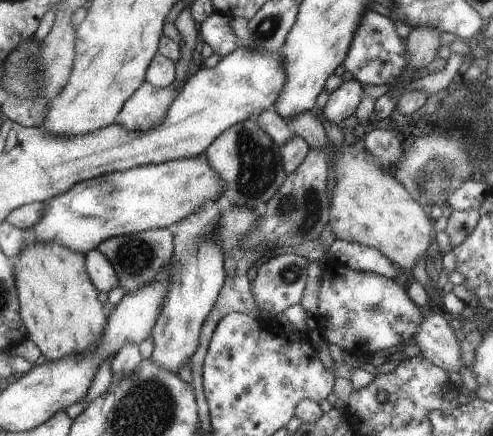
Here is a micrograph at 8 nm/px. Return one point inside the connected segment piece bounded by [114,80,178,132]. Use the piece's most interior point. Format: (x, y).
(146, 107)

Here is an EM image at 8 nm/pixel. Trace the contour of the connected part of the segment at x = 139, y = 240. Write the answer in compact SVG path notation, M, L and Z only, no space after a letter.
M147 229L143 232L131 233L111 237L100 242L96 249L109 261L118 278L118 286L125 292L134 291L136 288L147 284L154 279L156 272L167 267L172 255L171 232L162 229Z

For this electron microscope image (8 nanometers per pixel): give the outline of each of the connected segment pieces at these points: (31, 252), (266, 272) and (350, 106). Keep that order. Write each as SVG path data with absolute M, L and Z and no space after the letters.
M58 242L33 243L25 246L15 256L14 277L18 291L18 305L25 336L40 350L47 361L57 360L69 353L80 353L94 343L103 332L106 315L102 303L97 300L98 290L91 284L84 265L84 254L65 248Z
M291 252L278 253L277 256L271 256L266 262L263 262L257 268L255 279L250 282L250 291L258 308L274 316L278 312L283 312L286 308L299 303L305 280L307 280L307 262L305 257Z
M352 78L350 81L340 82L339 86L328 94L328 100L322 109L323 116L331 123L337 124L354 114L361 98L363 98L363 89L359 81Z

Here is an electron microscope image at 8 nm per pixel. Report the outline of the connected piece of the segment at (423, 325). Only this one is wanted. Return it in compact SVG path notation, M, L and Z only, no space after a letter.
M425 309L422 321L419 322L412 338L419 348L419 355L423 355L446 372L458 372L458 368L463 364L459 350L460 342L449 327L448 321L448 316L442 317Z

